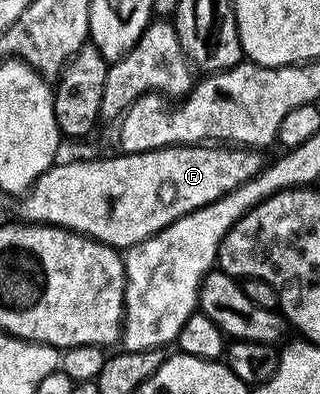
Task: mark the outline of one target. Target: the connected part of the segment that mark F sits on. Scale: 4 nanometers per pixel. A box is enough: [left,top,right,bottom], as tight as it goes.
[19,145,265,247]

